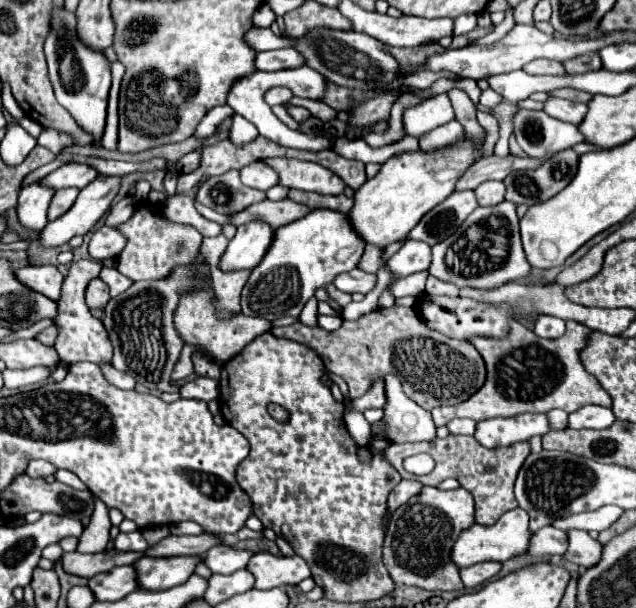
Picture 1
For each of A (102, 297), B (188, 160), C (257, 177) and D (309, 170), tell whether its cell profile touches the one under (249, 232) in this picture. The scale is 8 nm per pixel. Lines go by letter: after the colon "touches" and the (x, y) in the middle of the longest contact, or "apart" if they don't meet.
A: apart
B: apart
C: apart
D: apart

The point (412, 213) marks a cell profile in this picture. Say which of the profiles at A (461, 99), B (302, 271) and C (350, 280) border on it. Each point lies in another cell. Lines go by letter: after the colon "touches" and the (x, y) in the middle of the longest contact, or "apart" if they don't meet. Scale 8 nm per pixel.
A: touches (471, 139)
B: touches (354, 230)
C: apart

